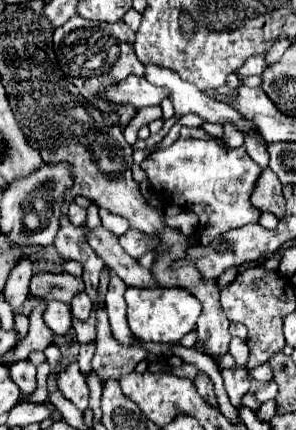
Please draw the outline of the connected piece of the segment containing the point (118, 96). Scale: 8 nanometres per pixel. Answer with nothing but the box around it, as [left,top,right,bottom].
[99,75,169,109]

